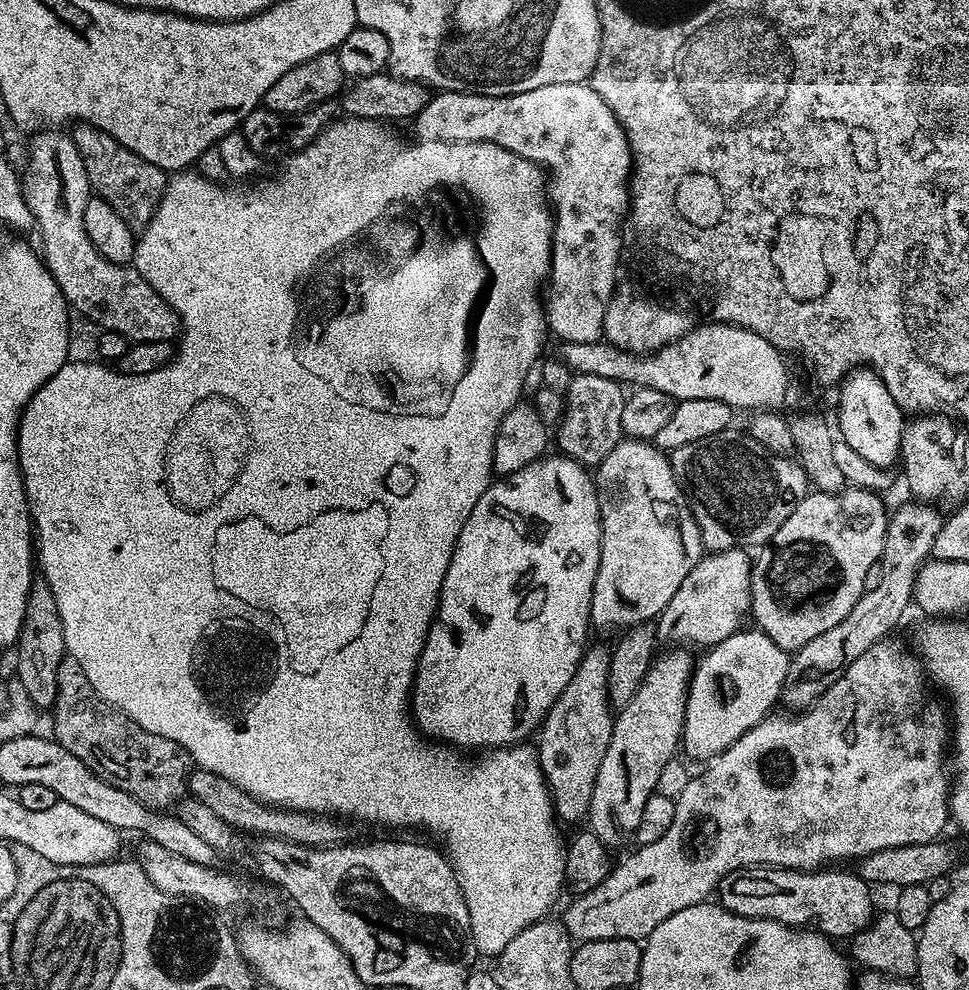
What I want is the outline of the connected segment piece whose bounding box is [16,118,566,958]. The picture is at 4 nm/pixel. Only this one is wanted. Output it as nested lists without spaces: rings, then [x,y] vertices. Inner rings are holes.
[[[337,119],[327,128],[322,129],[318,139],[313,140],[312,143],[302,149],[293,151],[289,155],[292,157],[281,166],[276,180],[268,180],[265,184],[258,185],[257,188],[244,188],[248,186],[223,188],[222,185],[215,184],[214,181],[207,180],[206,177],[192,172],[196,170],[177,171],[167,181],[161,200],[152,215],[152,220],[139,233],[134,257],[136,271],[142,274],[142,278],[146,278],[146,282],[152,288],[162,290],[163,295],[168,298],[188,296],[184,300],[184,309],[181,307],[178,312],[181,329],[178,333],[178,347],[175,349],[172,361],[150,374],[121,372],[104,362],[83,364],[82,361],[73,359],[64,364],[62,370],[58,370],[58,374],[54,374],[54,378],[50,378],[40,387],[32,395],[30,402],[22,409],[20,431],[16,433],[16,449],[20,455],[20,475],[24,477],[24,492],[28,495],[28,511],[34,525],[34,540],[38,545],[38,568],[39,571],[40,568],[44,571],[41,572],[42,579],[50,586],[50,590],[54,594],[54,602],[58,602],[58,614],[62,614],[64,647],[67,655],[76,660],[78,666],[82,666],[86,678],[90,678],[90,686],[94,686],[94,690],[99,696],[106,703],[111,704],[113,708],[119,708],[121,712],[125,712],[135,724],[142,726],[150,734],[170,738],[170,742],[174,742],[180,748],[185,748],[193,765],[234,782],[234,786],[238,786],[246,794],[250,794],[254,799],[260,800],[264,804],[270,804],[277,808],[288,808],[292,812],[323,814],[333,818],[349,816],[352,820],[361,820],[364,824],[381,824],[384,828],[428,828],[430,835],[440,836],[441,842],[439,841],[439,843],[442,845],[452,869],[456,871],[456,877],[462,890],[462,898],[466,898],[466,906],[470,914],[472,945],[475,946],[481,957],[484,955],[496,958],[516,934],[522,933],[522,930],[525,930],[532,923],[538,923],[539,920],[545,919],[549,915],[548,911],[551,910],[552,903],[560,896],[560,888],[562,892],[565,887],[566,840],[560,837],[561,825],[557,821],[556,810],[552,806],[552,794],[548,790],[548,783],[544,781],[544,775],[540,769],[537,749],[535,747],[527,748],[529,745],[521,742],[507,748],[493,748],[485,751],[483,754],[477,755],[480,756],[477,760],[463,760],[460,757],[463,755],[459,751],[425,739],[418,731],[409,708],[412,699],[412,684],[416,681],[416,665],[420,662],[420,655],[424,649],[428,631],[432,628],[438,616],[442,582],[446,578],[446,570],[452,561],[454,546],[458,542],[458,534],[462,534],[462,526],[466,526],[466,518],[470,518],[470,510],[474,510],[474,506],[478,506],[478,498],[482,498],[482,494],[494,479],[492,455],[494,454],[494,442],[500,429],[500,423],[510,409],[521,403],[520,391],[524,388],[524,379],[527,378],[528,371],[532,367],[533,369],[537,367],[538,361],[536,362],[536,359],[539,358],[540,351],[544,348],[544,339],[549,339],[550,336],[546,308],[542,303],[541,296],[542,285],[548,279],[548,269],[552,267],[554,216],[550,208],[534,208],[528,184],[508,164],[502,164],[500,158],[486,154],[486,146],[492,145],[490,142],[461,144],[447,140],[420,140],[416,142],[416,145],[400,144],[395,134],[388,132],[388,128],[387,123],[379,120]],[[404,156],[412,156],[413,170],[421,172],[426,183],[437,184],[440,188],[461,188],[468,195],[465,197],[474,206],[479,206],[480,212],[484,212],[484,228],[480,228],[480,248],[476,248],[476,256],[462,256],[457,250],[451,252],[420,252],[420,248],[414,246],[412,232],[407,231],[392,232],[390,230],[386,236],[380,236],[380,238],[374,236],[374,240],[368,240],[368,228],[378,222],[380,211],[395,204],[405,203]],[[458,260],[464,260],[464,263],[458,265]],[[406,286],[412,292],[412,302],[416,302],[414,298],[420,298],[418,306],[438,306],[438,308],[400,308],[400,288],[406,290]],[[460,296],[464,296],[468,302],[472,302],[472,298],[474,298],[474,302],[472,302],[472,306],[466,314],[454,314],[452,312],[452,300],[458,300]],[[424,332],[426,332],[426,340],[412,340],[418,334],[424,336]],[[418,412],[424,412],[424,420],[421,420]]]

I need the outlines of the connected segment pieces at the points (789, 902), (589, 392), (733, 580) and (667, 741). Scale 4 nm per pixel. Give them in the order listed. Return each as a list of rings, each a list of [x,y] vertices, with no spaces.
[[[771,866],[741,868],[739,872],[731,872],[722,878],[718,903],[739,916],[782,922],[791,928],[811,930],[829,938],[851,938],[874,919],[873,889],[855,871],[832,871],[836,870],[797,872],[794,868]]]
[[[578,374],[573,377],[565,393],[564,413],[557,425],[554,442],[563,455],[588,468],[595,468],[623,439],[621,430],[622,408],[614,402],[615,381],[597,375]]]
[[[731,548],[725,552],[708,552],[693,563],[690,574],[682,578],[682,586],[674,598],[660,611],[655,621],[656,638],[664,646],[691,646],[707,650],[718,642],[741,631],[740,624],[752,606],[753,561],[745,549]]]
[[[668,650],[653,659],[650,670],[638,686],[634,698],[626,702],[624,708],[615,713],[610,734],[610,746],[606,746],[606,754],[602,757],[602,766],[598,766],[598,778],[594,778],[594,790],[590,794],[587,823],[590,830],[610,850],[623,846],[627,840],[633,839],[638,822],[642,818],[642,806],[657,791],[656,783],[664,776],[672,755],[678,752],[684,735],[684,715],[688,701],[688,686],[692,683],[694,671],[693,653],[688,650]]]

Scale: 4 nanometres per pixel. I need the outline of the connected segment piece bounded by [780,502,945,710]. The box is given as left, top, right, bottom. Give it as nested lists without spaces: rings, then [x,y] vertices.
[[[911,502],[904,504],[897,512],[893,511],[888,518],[888,533],[884,539],[884,549],[880,555],[878,575],[874,583],[864,595],[854,602],[854,610],[834,626],[834,630],[826,630],[826,634],[818,634],[811,642],[806,642],[799,650],[791,653],[786,682],[780,692],[780,700],[788,710],[808,710],[823,696],[829,684],[844,673],[870,646],[881,643],[887,632],[896,628],[896,623],[904,616],[908,604],[913,603],[912,591],[918,578],[918,570],[932,556],[934,538],[938,530],[942,530],[945,517],[939,516],[937,509],[931,504]]]

